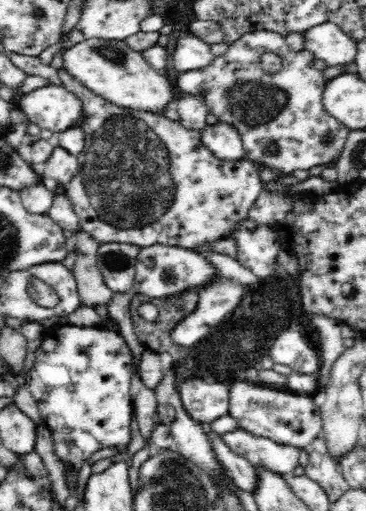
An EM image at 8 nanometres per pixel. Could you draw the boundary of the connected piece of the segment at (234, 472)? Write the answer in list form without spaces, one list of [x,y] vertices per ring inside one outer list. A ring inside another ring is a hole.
[[[208,429],[208,436],[212,442],[212,450],[218,456],[224,473],[232,479],[234,485],[242,491],[254,494],[258,487],[258,472],[244,456],[235,454],[224,442],[220,435]]]

